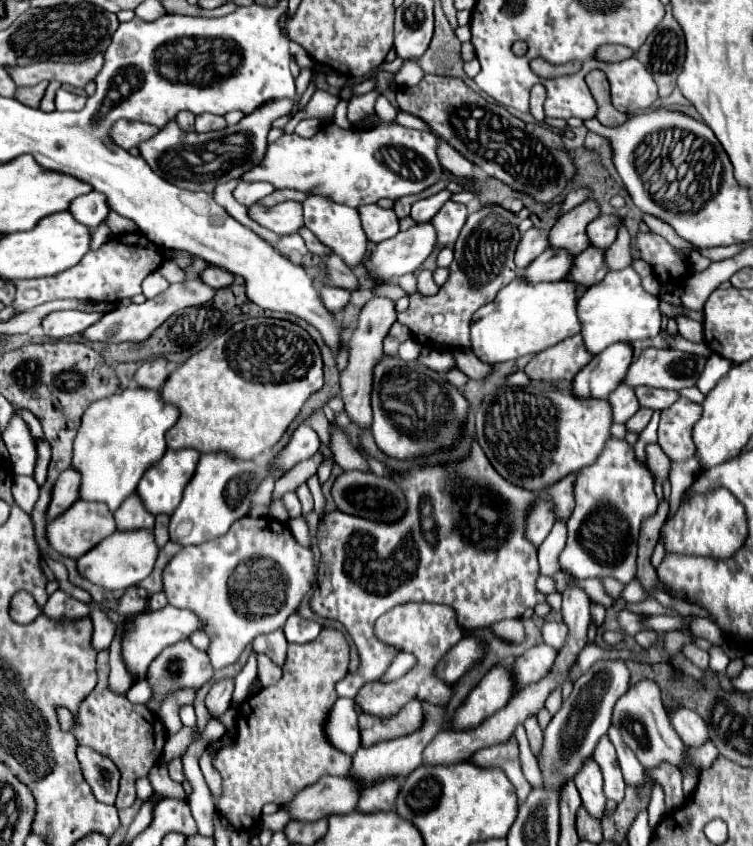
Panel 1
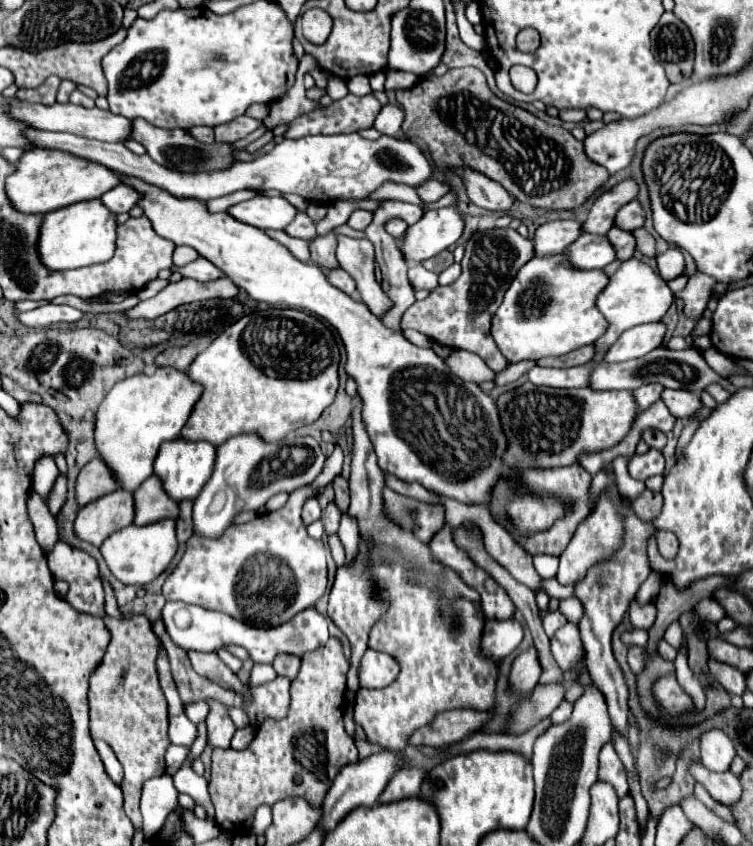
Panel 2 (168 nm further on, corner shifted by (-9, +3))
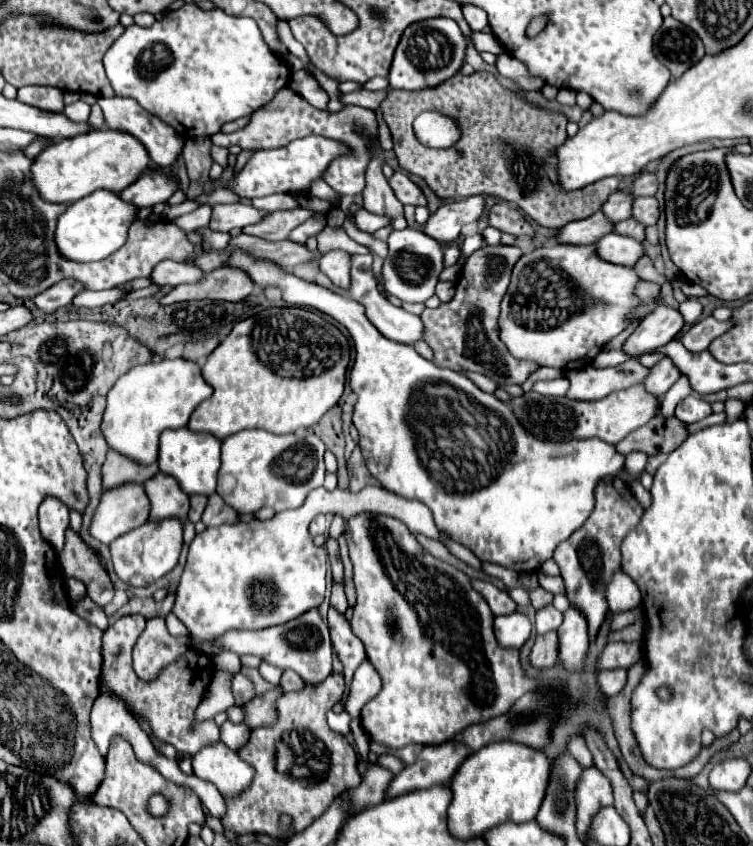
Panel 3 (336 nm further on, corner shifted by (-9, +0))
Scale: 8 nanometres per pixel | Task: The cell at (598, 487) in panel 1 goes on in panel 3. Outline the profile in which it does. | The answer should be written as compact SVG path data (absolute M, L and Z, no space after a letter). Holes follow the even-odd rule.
M537 573L537 579L539 579L539 587L551 591L551 593L565 593L565 583L561 577L551 577L551 575L545 575L545 573Z

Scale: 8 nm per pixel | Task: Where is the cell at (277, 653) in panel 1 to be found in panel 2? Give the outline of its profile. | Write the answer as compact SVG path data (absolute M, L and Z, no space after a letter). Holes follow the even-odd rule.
M279 654L279 658L275 658L275 662L273 662L273 668L277 674L293 680L299 670L299 658L295 658L293 654Z

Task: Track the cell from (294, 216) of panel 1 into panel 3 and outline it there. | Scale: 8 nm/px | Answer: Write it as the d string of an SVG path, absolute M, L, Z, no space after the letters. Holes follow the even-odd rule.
M217 203L213 205L213 215L209 221L209 229L229 233L233 229L243 229L245 225L257 223L265 217L265 211L259 211L247 203Z

